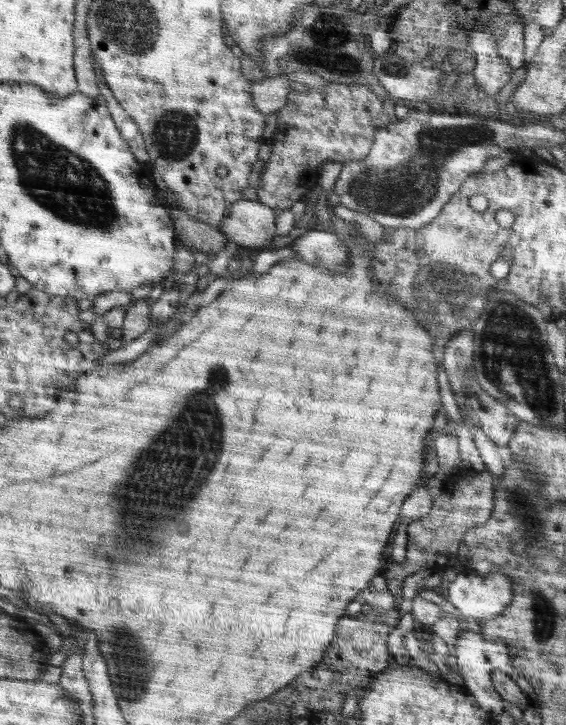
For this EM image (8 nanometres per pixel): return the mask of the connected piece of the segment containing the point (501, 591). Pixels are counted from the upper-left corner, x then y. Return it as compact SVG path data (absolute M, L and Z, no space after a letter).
M460 571L453 582L447 582L443 588L448 602L459 610L464 617L474 620L488 620L502 614L513 601L512 579L502 571L494 571L485 575Z

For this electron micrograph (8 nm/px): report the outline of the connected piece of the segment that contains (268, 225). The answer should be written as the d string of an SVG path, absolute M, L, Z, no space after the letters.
M237 200L230 205L226 220L216 228L227 236L227 240L240 245L245 251L250 248L272 248L272 238L276 235L275 217L277 213L275 209L258 201Z

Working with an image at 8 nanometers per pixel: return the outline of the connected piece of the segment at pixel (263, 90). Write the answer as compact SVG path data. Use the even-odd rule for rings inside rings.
M278 76L254 83L253 107L266 118L286 106L291 83L286 76Z

